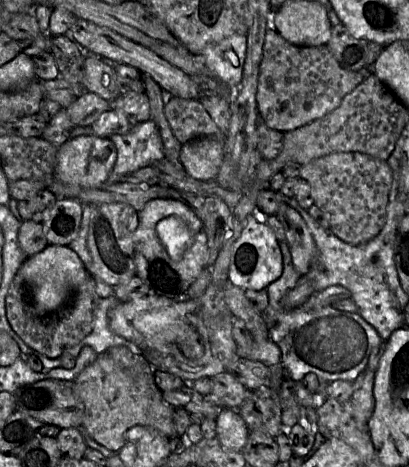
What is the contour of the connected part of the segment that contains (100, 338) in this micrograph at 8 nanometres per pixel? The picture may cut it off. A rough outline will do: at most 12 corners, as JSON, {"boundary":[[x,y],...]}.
{"boundary":[[116,296],[101,298],[91,333],[66,349],[77,358],[84,347],[99,356],[114,346],[131,346],[109,326]]}

